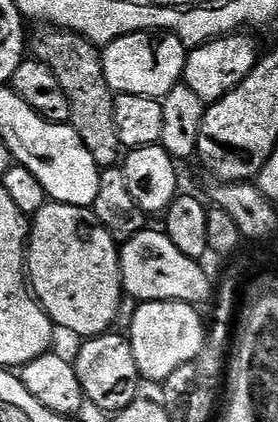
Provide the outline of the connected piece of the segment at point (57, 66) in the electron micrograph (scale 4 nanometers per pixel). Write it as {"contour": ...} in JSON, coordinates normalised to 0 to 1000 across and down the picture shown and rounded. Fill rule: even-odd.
{"contour":[[[151,66],[137,83],[112,88],[101,118],[119,145],[151,147],[216,190],[216,209],[230,209],[230,227],[245,227],[252,249],[248,296],[266,301],[302,351],[317,351],[331,379],[360,398],[428,391],[446,351],[432,341],[432,322],[417,322],[417,275],[410,273],[410,216],[374,180],[367,130],[356,111],[324,100],[273,71],[219,66]]]}

